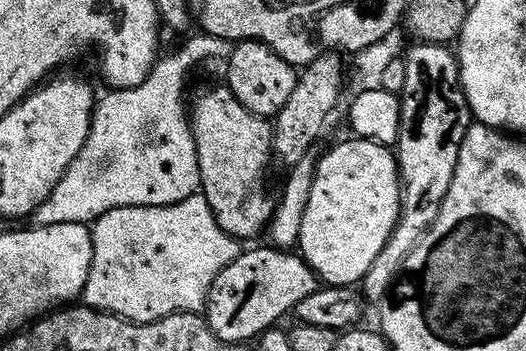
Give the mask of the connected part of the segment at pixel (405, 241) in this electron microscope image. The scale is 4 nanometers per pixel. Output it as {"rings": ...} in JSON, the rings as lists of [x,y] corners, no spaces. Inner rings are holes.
{"rings":[[[414,42],[411,47],[413,48],[403,55],[406,77],[399,92],[401,120],[395,144],[397,177],[401,180],[401,211],[397,215],[397,224],[393,226],[389,239],[383,245],[383,249],[379,249],[379,257],[375,257],[375,261],[371,261],[371,269],[367,269],[365,278],[359,284],[360,294],[366,300],[368,298],[384,300],[390,294],[393,284],[400,276],[401,266],[407,253],[411,253],[411,249],[415,249],[417,242],[425,236],[425,230],[435,221],[435,217],[443,205],[443,197],[451,185],[451,177],[455,173],[459,145],[471,125],[471,114],[467,97],[461,87],[456,54],[444,43]]]}

